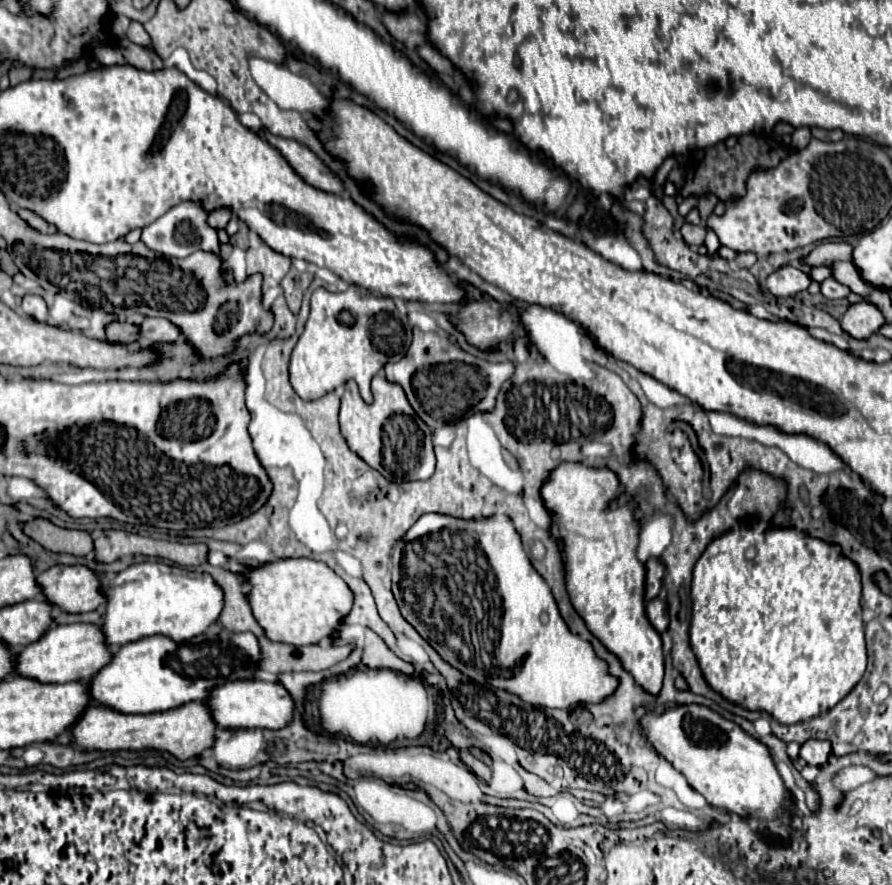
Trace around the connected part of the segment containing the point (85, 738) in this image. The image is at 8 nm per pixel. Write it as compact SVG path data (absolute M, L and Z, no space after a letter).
M188 701L178 709L170 709L170 713L146 713L146 715L124 715L112 711L104 705L90 703L86 705L86 713L82 713L82 721L70 729L72 743L82 751L168 751L176 759L198 757L202 751L210 749L214 743L216 723L212 719L210 709L200 701Z

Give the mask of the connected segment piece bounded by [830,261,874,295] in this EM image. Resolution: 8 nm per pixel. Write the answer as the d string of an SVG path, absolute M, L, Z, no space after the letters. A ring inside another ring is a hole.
M834 261L834 263L830 265L830 271L832 271L832 277L834 277L836 281L840 281L842 285L848 285L852 293L866 295L868 291L874 289L872 285L868 285L868 283L860 277L860 273L858 273L856 269L852 271L852 263L848 263L848 261Z

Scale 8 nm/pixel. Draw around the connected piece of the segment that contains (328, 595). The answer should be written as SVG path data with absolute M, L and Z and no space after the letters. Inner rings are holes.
M290 557L264 563L242 573L250 585L248 603L254 619L272 641L290 645L312 645L334 635L336 625L352 609L354 595L348 585L322 561Z

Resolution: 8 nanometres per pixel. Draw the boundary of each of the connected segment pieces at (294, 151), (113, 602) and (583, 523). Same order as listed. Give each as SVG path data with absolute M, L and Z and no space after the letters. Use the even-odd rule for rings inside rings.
M266 133L266 139L270 145L274 145L282 157L288 161L288 165L312 187L326 191L326 193L336 193L336 195L344 195L342 183L322 165L322 161L304 145L300 145L294 139L282 139L282 137L274 137L270 133Z
M148 561L130 565L110 581L104 579L102 595L106 597L106 611L100 629L110 649L150 635L164 635L172 641L190 641L208 625L216 623L224 605L222 589L210 575Z
M562 463L552 471L550 479L542 487L542 497L554 523L562 531L568 563L566 563L566 585L574 609L586 621L590 633L602 641L602 645L612 651L622 667L634 677L636 685L650 695L658 695L664 679L664 655L662 641L656 629L644 613L644 563L636 559L638 527L634 521L634 511L630 503L618 503L618 479L610 469L592 469L578 463Z

